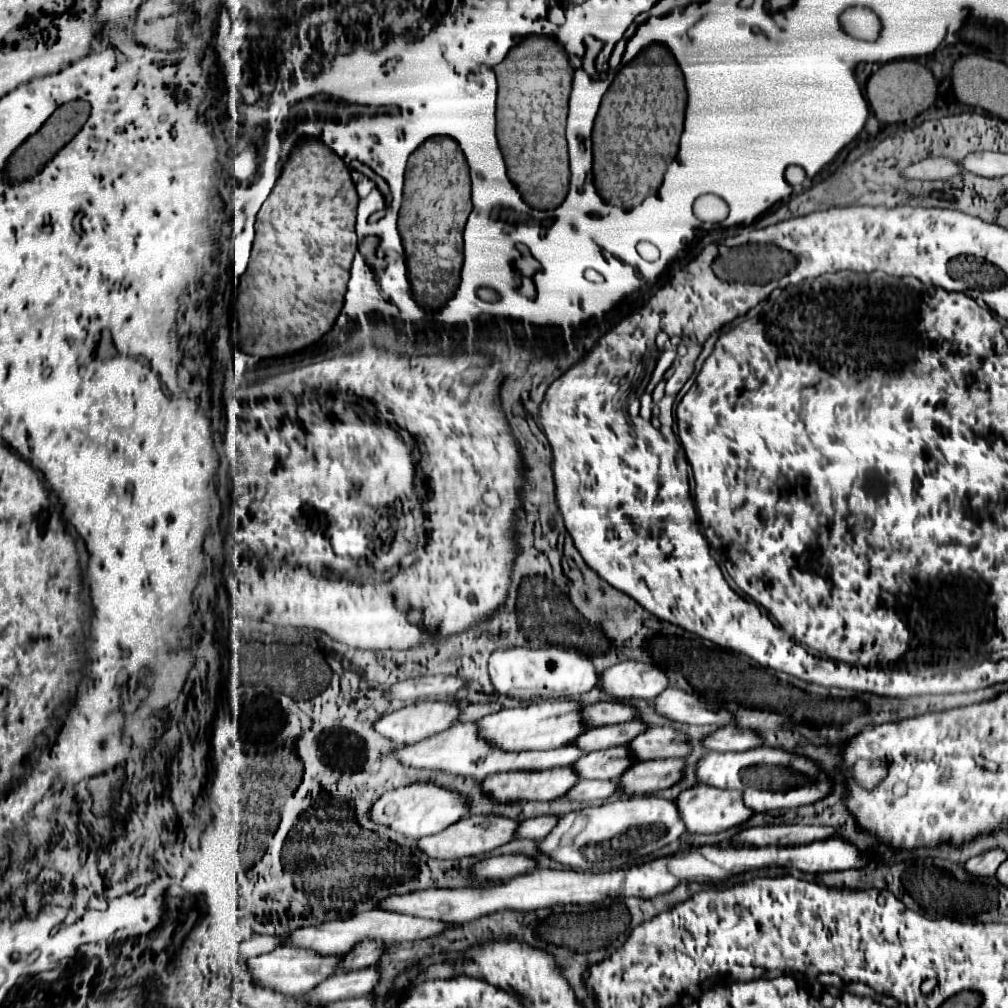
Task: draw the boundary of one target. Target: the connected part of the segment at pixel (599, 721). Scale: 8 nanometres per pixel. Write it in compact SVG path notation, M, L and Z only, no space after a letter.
M597 702L583 708L583 716L591 726L605 726L605 724L619 724L639 720L637 708L621 702Z

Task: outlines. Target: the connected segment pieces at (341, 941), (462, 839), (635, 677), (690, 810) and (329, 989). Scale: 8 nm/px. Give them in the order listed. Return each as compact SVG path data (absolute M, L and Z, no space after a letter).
M369 910L369 912L361 912L355 914L349 920L335 920L335 922L325 922L319 926L311 926L311 928L299 928L295 932L289 934L287 944L289 946L297 946L297 948L311 948L319 954L345 954L353 948L353 944L373 938L373 940L383 940L387 944L399 944L403 940L423 940L423 938L431 938L431 936L439 936L449 928L455 928L459 924L451 924L451 922L435 922L429 918L413 918L411 914L393 914L389 910Z
M469 816L463 818L451 826L447 826L445 830L441 830L435 836L427 836L419 840L419 848L433 858L465 858L465 856L479 856L479 854L487 854L493 848L499 848L507 842L511 842L515 838L515 830L517 830L519 822L511 820L511 818L503 818L503 816Z
M627 660L605 670L601 674L601 686L605 692L617 698L651 700L669 686L669 678L659 666L651 662Z
M697 784L689 790L683 790L677 798L677 806L679 806L679 812L685 820L687 830L695 832L695 834L717 834L717 832L729 830L733 826L745 824L755 814L753 810L749 810L743 804L743 796L739 792L721 790L721 788L707 786L707 784Z
M371 964L363 970L349 970L349 972L339 972L333 978L327 978L321 982L317 988L307 992L307 1000L311 1002L335 1002L335 1000L345 1000L353 996L361 996L367 992L373 992L375 986L381 980L381 966Z

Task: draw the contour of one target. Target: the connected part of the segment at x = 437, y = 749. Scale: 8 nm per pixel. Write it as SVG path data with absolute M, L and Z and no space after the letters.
M457 722L453 728L427 738L419 744L405 746L397 750L397 758L407 764L407 766L417 766L417 768L429 768L429 770L447 770L453 774L461 776L473 776L473 778L485 778L495 772L507 772L507 770L547 770L547 766L571 766L579 758L587 754L581 748L575 746L565 746L559 750L549 750L549 752L507 752L507 750L495 750L495 746L487 746L483 738L479 738L479 730L475 730L473 724L463 724Z

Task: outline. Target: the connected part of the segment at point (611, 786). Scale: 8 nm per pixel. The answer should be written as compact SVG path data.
M583 780L579 786L575 786L563 800L577 800L577 802L587 802L587 800L607 800L609 796L621 792L617 780Z

